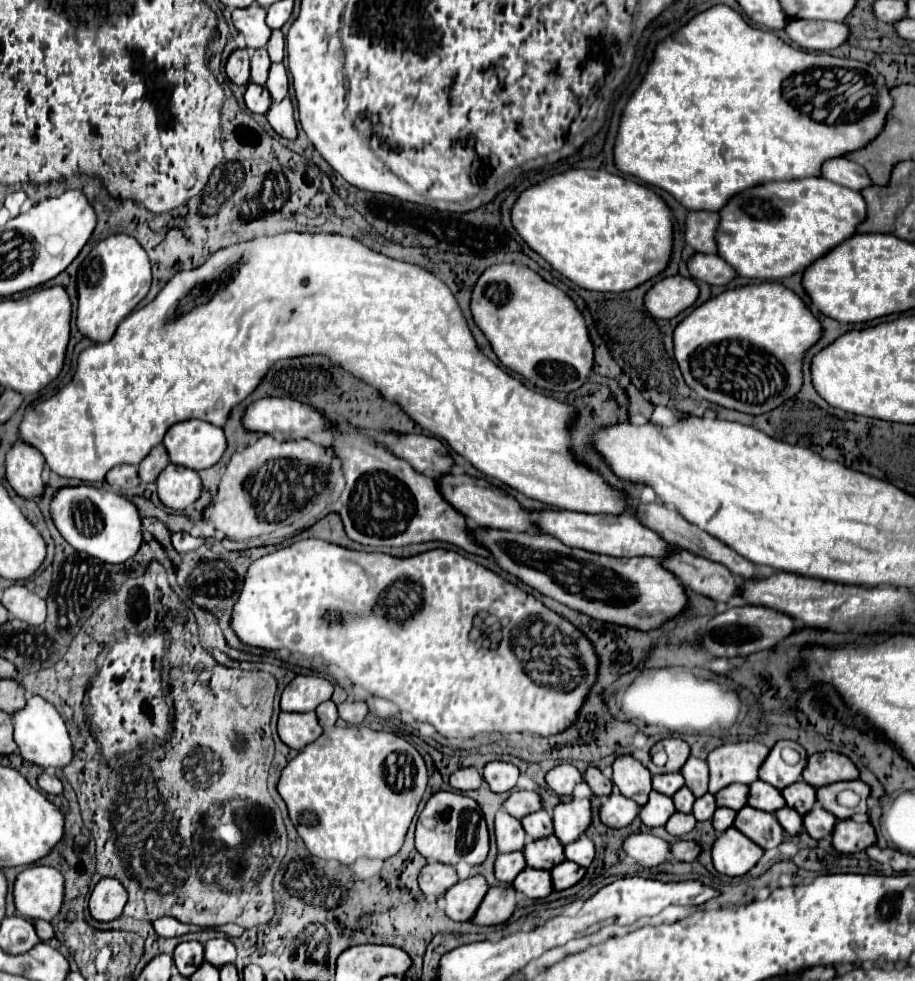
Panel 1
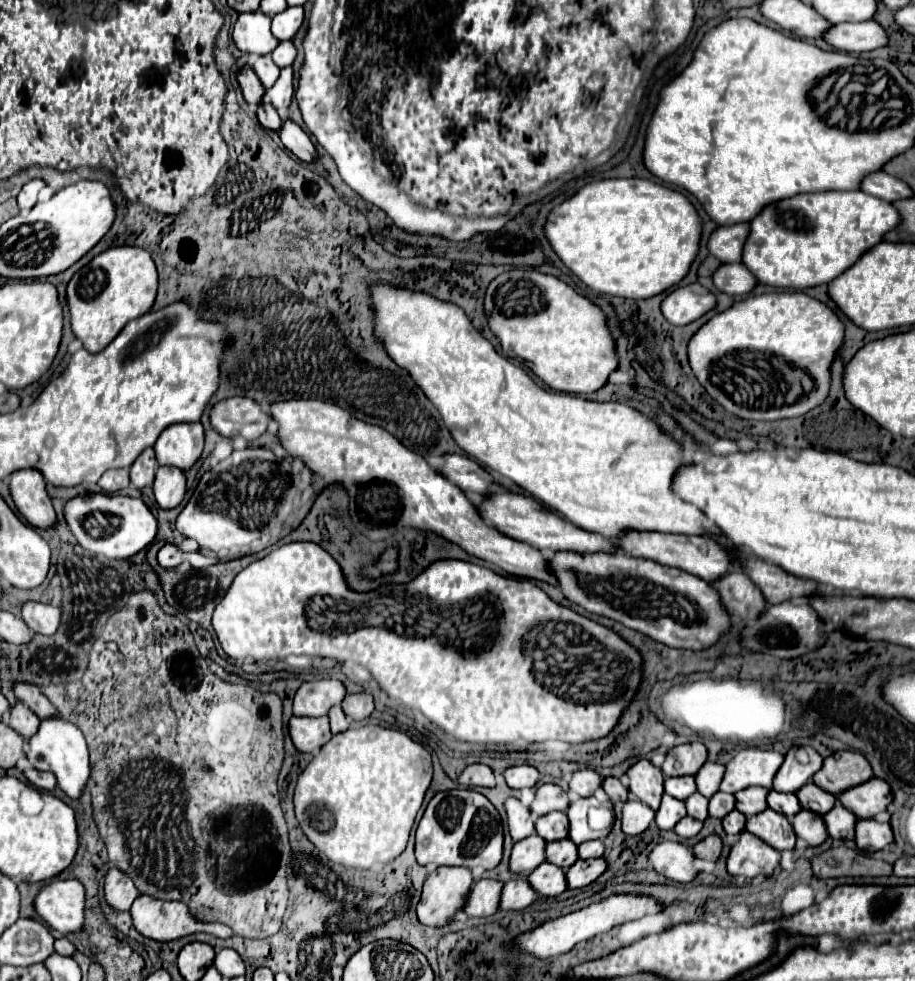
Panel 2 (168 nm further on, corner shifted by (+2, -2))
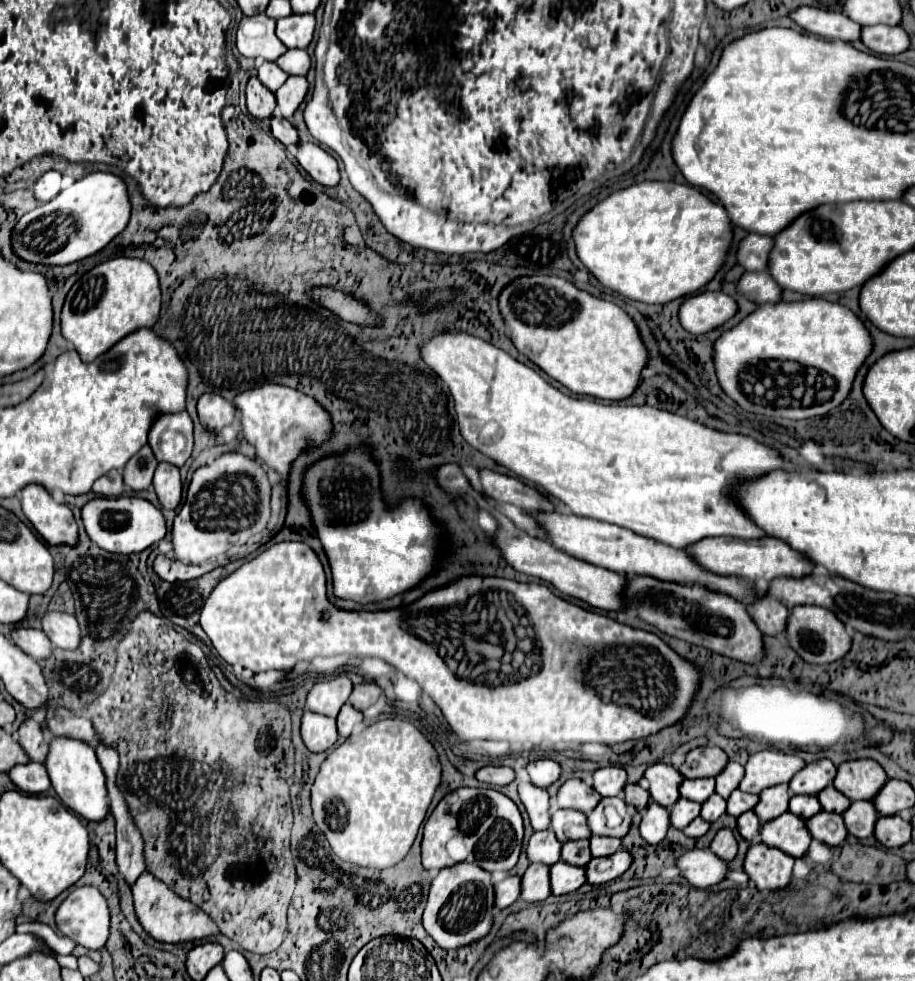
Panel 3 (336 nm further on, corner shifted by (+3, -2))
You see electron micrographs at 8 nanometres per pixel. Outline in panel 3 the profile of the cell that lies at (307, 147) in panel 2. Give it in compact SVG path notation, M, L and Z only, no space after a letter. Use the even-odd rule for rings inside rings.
M300 140L298 148L296 148L296 160L316 182L320 182L324 186L336 186L338 184L338 180L340 180L338 164L318 144L308 142L308 140Z

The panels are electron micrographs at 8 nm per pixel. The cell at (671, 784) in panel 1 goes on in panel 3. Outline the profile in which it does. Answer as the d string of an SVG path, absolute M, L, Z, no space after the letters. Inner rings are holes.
M698 778L698 780L682 780L680 786L680 796L694 800L694 802L704 802L710 794L714 794L714 778Z

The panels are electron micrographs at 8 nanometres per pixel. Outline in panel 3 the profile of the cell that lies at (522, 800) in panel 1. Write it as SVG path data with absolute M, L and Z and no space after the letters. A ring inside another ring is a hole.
M566 780L556 792L558 808L572 808L578 812L590 812L598 800L600 796L582 780Z

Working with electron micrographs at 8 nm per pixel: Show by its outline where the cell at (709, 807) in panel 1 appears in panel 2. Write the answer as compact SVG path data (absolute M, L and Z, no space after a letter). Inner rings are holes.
M717 792L711 800L709 800L709 816L713 818L725 818L731 810L735 810L735 796L733 794L725 794L725 792Z

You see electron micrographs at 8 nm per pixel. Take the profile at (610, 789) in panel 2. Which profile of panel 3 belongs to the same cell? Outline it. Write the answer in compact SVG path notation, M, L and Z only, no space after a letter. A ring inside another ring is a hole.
M626 784L624 796L626 796L626 804L634 806L636 810L644 810L648 806L648 800L650 800L650 794L644 788L640 788L638 784Z

